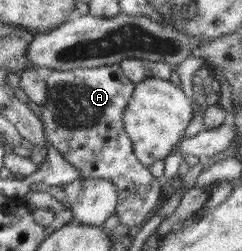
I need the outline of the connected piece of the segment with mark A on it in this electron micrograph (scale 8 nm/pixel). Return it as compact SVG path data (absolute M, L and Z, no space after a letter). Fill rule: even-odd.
M111 64L108 66L101 66L98 68L88 68L88 67L78 67L69 71L61 71L59 69L53 69L53 72L47 76L46 87L47 87L47 100L46 103L41 106L41 120L42 125L44 126L44 132L46 133L47 140L51 143L62 155L67 162L70 162L72 165L75 165L75 168L79 171L80 178L96 178L96 179L107 179L110 180L115 186L118 188L118 203L116 206L115 215L119 217L120 224L127 224L128 228L132 226L137 226L137 224L141 224L143 220L145 220L145 216L155 208L155 204L157 204L157 200L162 198L163 195L167 195L167 191L164 188L164 183L160 181L158 178L155 178L149 169L144 164L141 164L135 153L132 149L132 140L127 136L124 128L123 128L123 113L125 107L127 106L128 100L131 98L131 95L134 91L135 83L131 82L126 74L123 73L119 64Z

